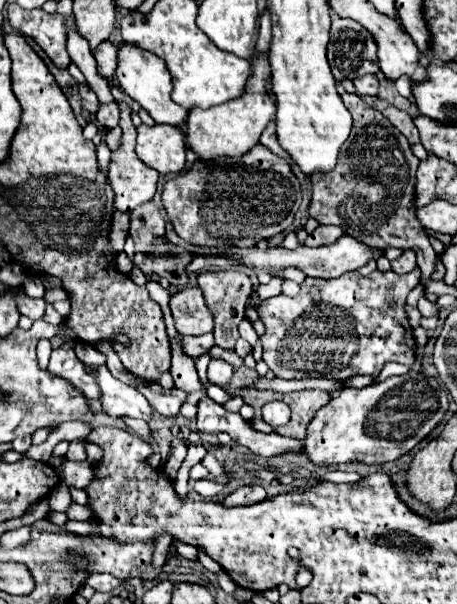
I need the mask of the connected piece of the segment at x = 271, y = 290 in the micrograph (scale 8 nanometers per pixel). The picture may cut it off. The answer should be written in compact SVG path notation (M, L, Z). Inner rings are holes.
M273 277L269 284L260 285L257 290L257 300L255 300L255 308L259 308L259 305L270 297L279 295L282 292L282 283L284 279Z

